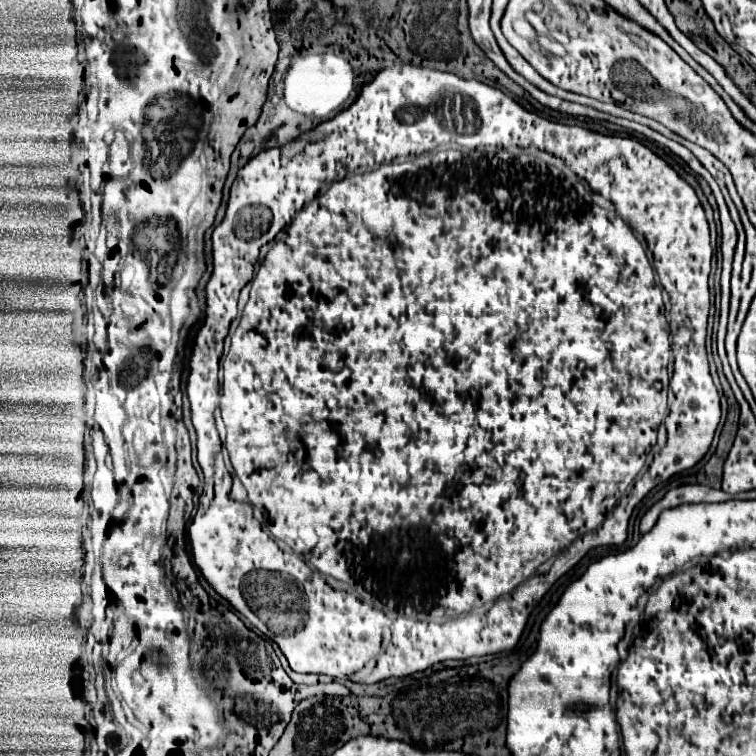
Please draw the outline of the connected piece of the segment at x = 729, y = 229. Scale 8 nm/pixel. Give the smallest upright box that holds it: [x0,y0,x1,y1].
[721,213,737,305]

